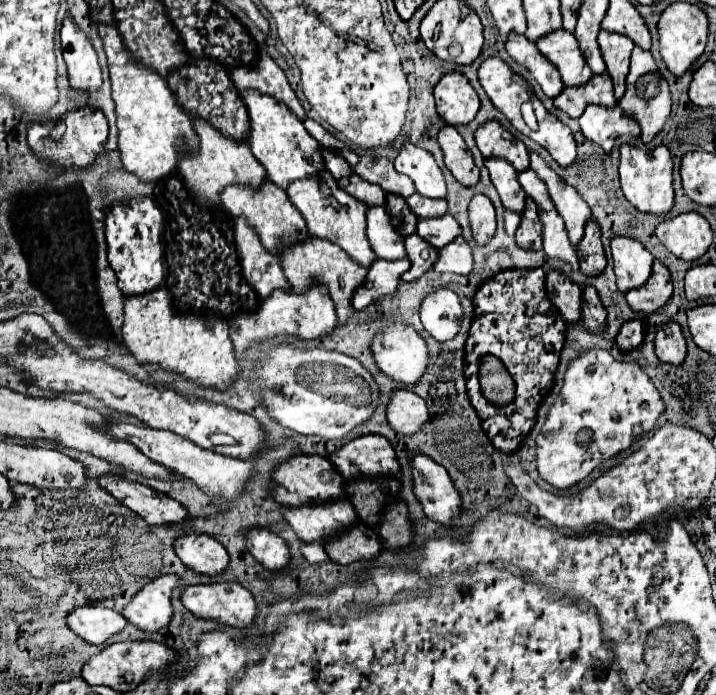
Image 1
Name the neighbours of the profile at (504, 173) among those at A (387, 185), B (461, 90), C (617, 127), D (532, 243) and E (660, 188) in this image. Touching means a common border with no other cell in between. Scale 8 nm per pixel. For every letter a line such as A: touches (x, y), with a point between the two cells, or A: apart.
A: apart
B: apart
C: apart
D: touches (524, 204)
E: apart

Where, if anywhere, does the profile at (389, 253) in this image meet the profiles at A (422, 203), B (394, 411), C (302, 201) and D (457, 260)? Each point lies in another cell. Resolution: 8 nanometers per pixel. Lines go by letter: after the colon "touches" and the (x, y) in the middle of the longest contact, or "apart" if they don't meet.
A: apart
B: apart
C: touches (367, 236)
D: apart

